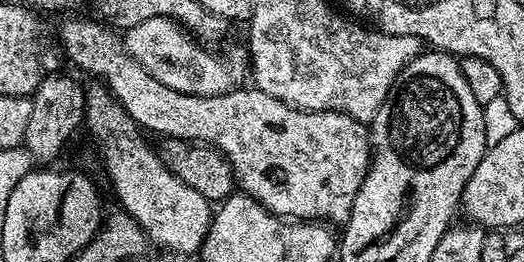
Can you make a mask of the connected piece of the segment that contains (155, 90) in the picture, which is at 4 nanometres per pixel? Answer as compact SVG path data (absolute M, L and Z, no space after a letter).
M90 18L68 19L62 26L61 49L64 54L66 49L67 56L84 73L94 77L91 79L109 88L115 100L124 108L124 112L128 112L135 127L143 126L162 138L179 138L194 144L213 146L230 162L234 181L240 187L241 193L252 196L265 210L280 218L345 224L352 212L356 192L360 192L360 184L370 171L370 136L363 123L335 110L298 110L257 88L235 88L211 98L176 92L168 88L168 84L160 84L156 76L148 73L126 51L125 41L113 29L107 28L101 21L98 22L93 22Z

